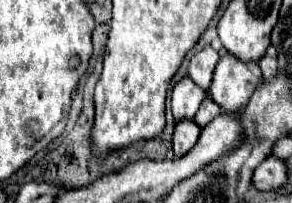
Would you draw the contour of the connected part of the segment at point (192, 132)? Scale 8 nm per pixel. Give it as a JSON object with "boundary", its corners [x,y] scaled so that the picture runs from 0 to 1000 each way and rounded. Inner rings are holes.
{"boundary":[[[616,591],[596,631],[596,680],[589,680],[596,759],[630,768],[644,739],[664,729],[678,680],[685,680],[685,621],[664,591]]]}

